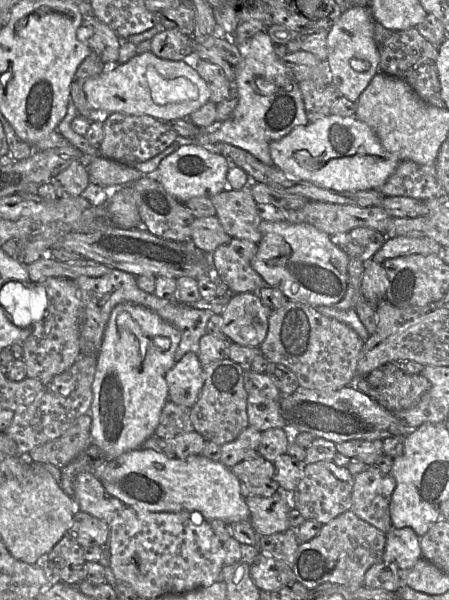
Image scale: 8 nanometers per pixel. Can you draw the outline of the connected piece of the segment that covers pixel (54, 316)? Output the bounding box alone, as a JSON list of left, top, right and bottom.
[21,277,83,385]

